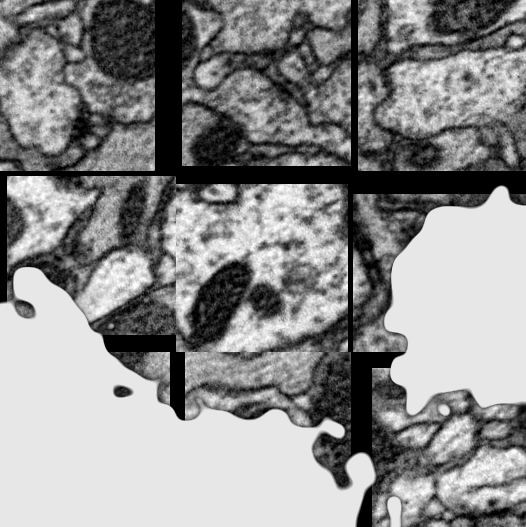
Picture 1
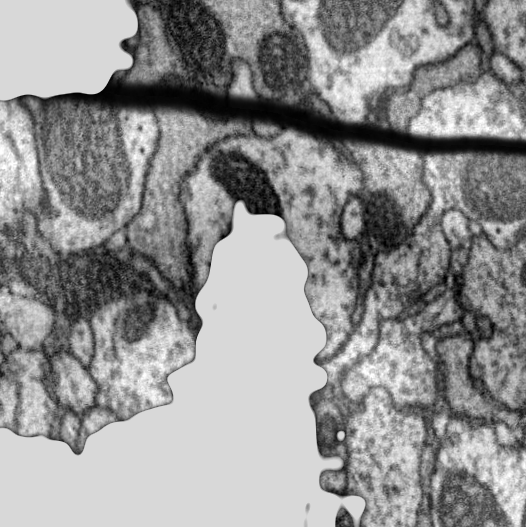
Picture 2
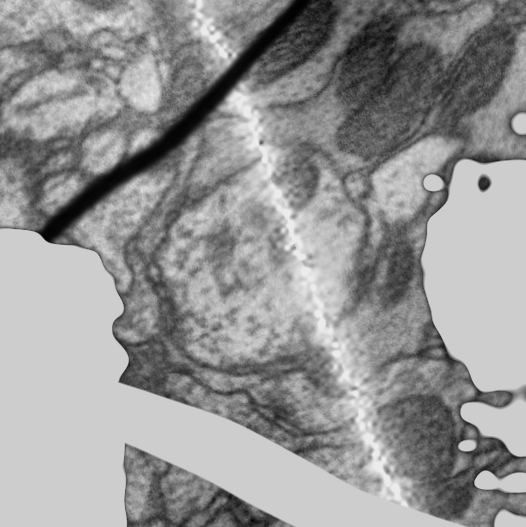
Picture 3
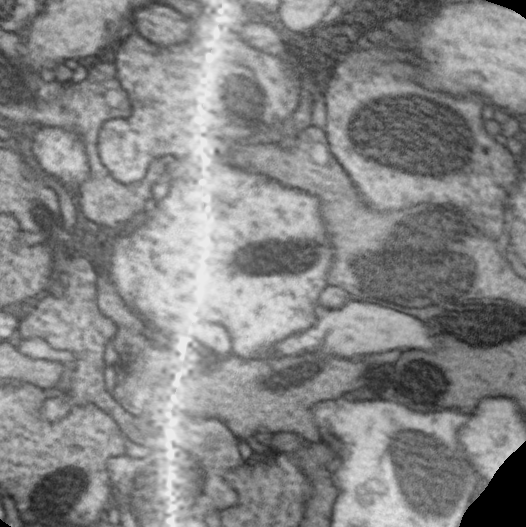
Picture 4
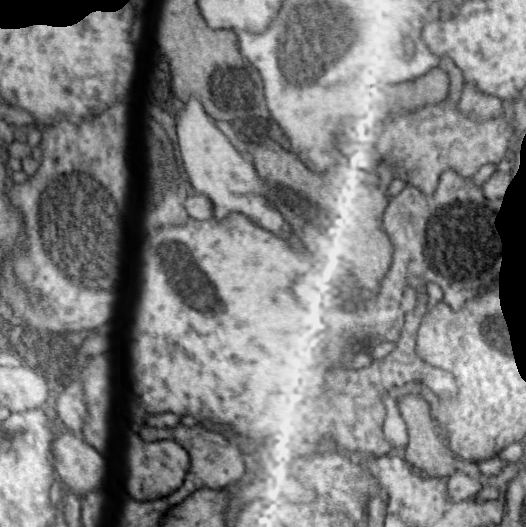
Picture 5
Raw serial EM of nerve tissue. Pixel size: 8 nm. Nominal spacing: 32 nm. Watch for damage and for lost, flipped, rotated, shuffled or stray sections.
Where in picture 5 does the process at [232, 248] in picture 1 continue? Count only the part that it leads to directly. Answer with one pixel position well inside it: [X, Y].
[205, 339]

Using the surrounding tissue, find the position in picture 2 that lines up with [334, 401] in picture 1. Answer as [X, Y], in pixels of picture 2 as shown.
[111, 272]

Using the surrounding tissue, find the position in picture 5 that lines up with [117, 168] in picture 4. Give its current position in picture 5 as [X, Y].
[177, 468]

